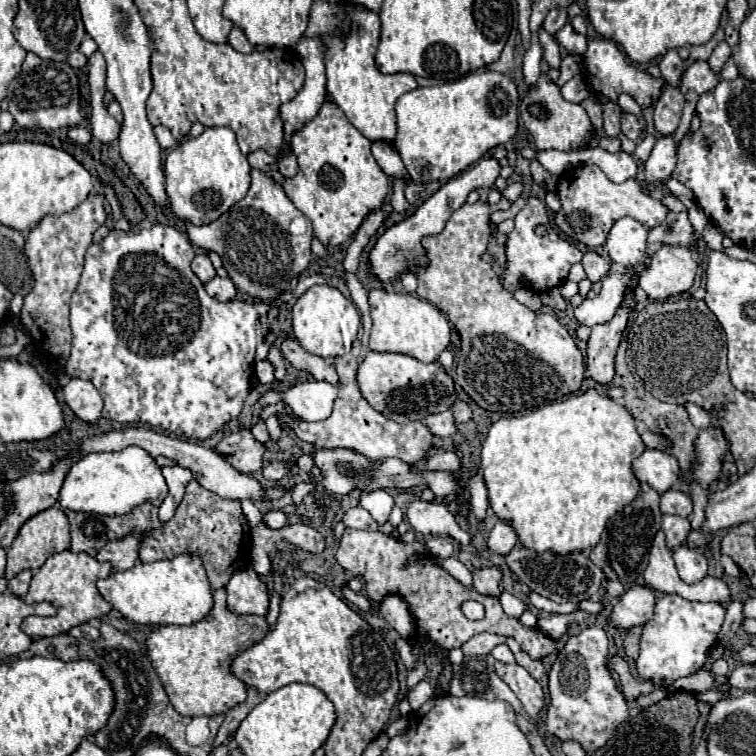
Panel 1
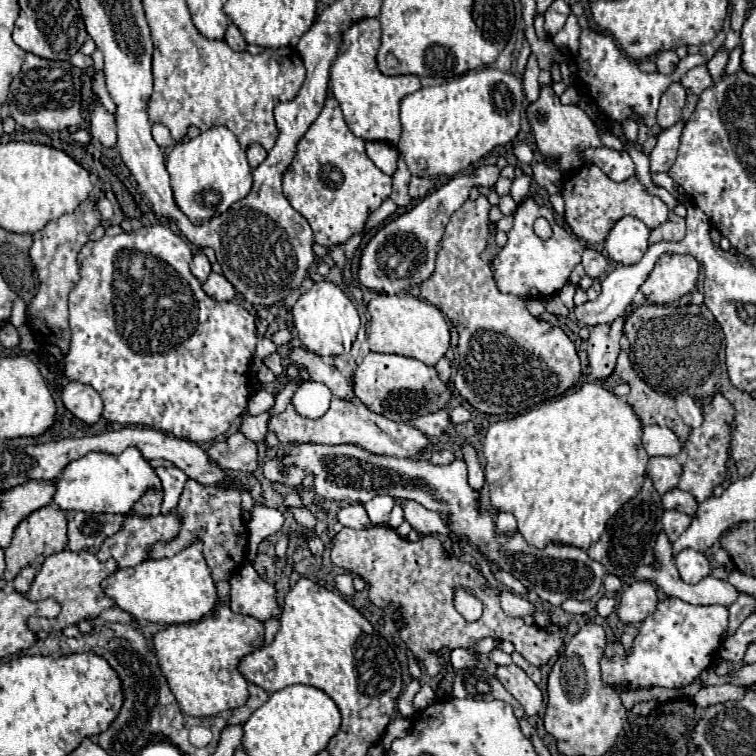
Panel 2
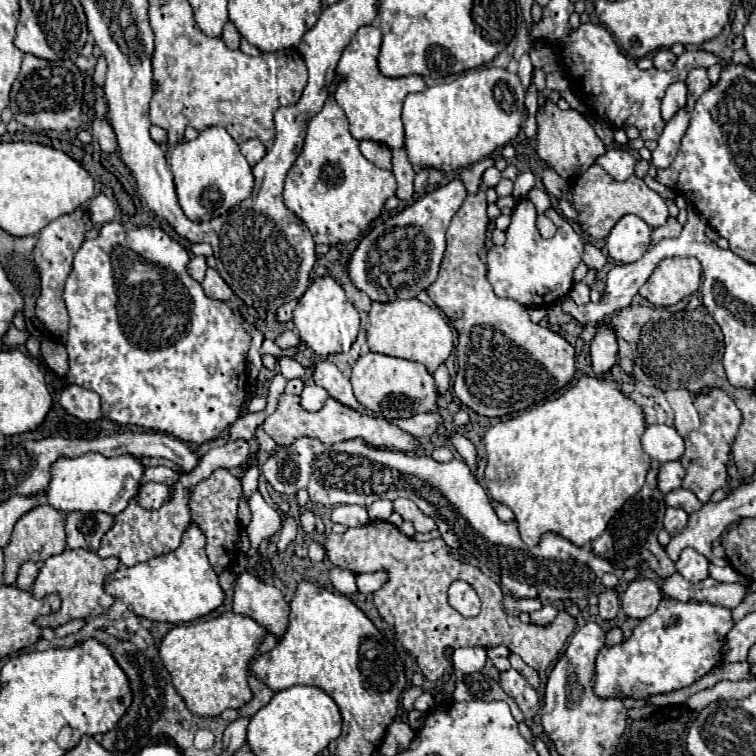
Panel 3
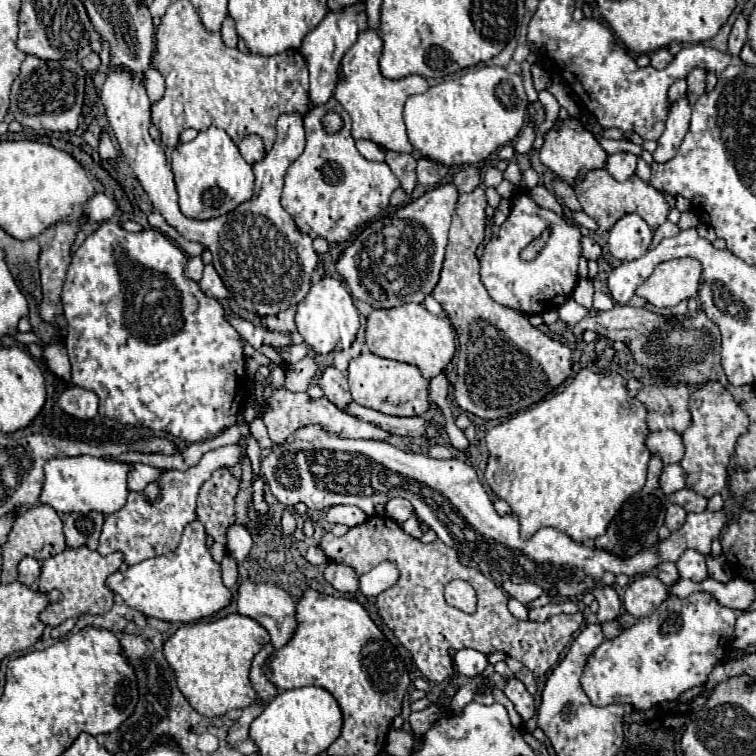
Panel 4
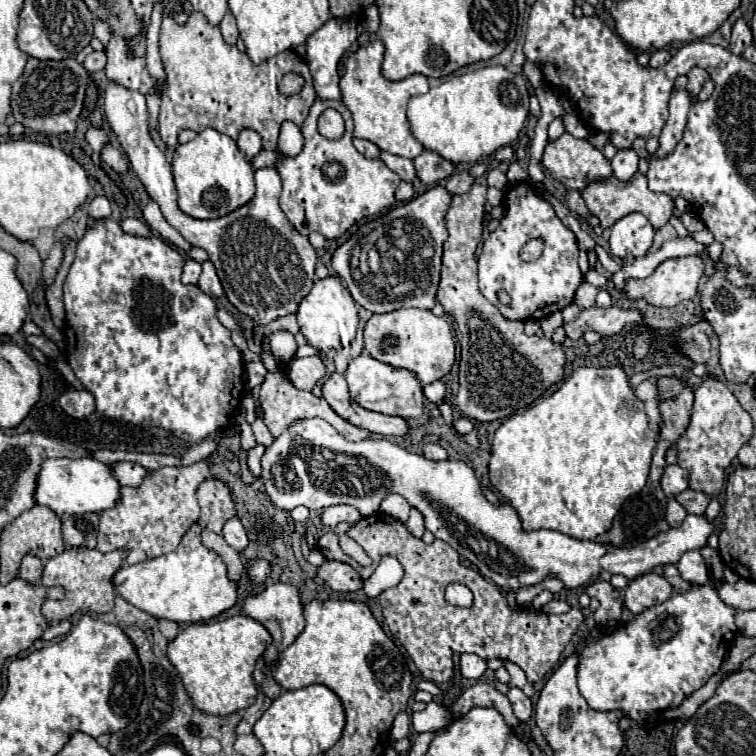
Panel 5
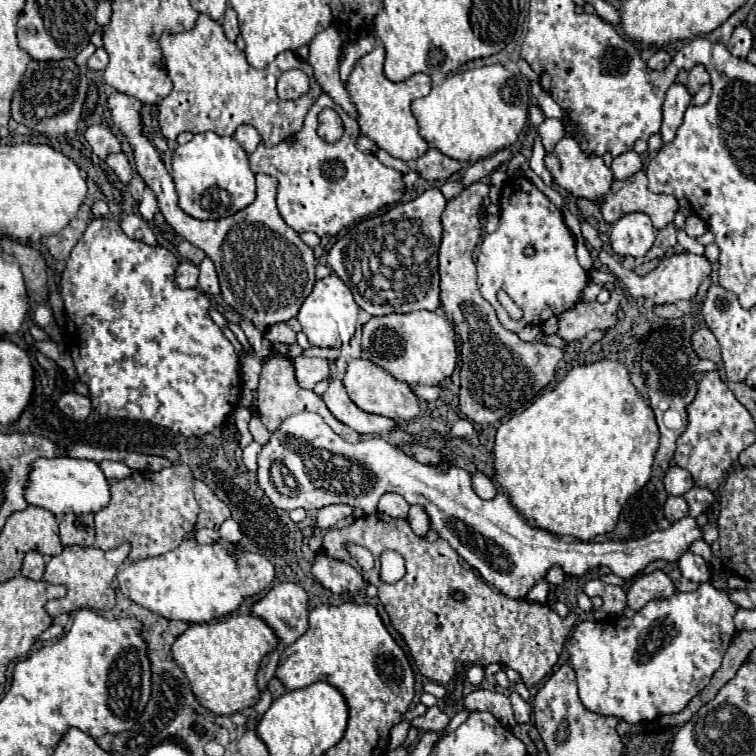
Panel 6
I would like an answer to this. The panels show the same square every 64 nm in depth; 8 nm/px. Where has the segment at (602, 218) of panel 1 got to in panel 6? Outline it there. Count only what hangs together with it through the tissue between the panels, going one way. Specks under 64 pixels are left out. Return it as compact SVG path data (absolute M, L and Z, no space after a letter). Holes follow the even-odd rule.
M636 172L628 180L614 180L606 200L600 204L606 222L614 224L618 218L630 212L644 212L652 218L654 228L662 230L674 222L678 202L670 194L654 194L648 188L644 172Z

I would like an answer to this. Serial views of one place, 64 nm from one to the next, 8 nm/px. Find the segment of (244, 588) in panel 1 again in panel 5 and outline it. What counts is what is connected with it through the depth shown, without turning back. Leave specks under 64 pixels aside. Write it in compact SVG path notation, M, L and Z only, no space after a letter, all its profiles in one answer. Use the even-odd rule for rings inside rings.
M282 582L270 584L262 594L250 596L244 602L244 614L258 620L258 622L262 622L274 638L272 646L264 652L264 662L266 662L264 676L270 676L270 668L272 668L274 660L278 658L278 654L282 650L286 650L286 646L290 646L290 642L294 642L294 638L298 638L298 634L304 630L306 618L302 614L302 610L304 610L304 606L302 606L302 600L300 600L300 590L292 584L282 584Z

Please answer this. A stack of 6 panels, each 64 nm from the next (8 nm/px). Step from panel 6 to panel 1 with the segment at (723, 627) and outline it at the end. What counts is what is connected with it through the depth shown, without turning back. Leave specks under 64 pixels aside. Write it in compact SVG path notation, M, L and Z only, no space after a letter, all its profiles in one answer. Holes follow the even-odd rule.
M664 596L656 602L656 612L650 622L644 624L640 638L640 652L636 658L636 672L640 678L660 686L672 686L678 678L692 676L702 670L710 648L718 640L726 610L722 604L688 602L680 596Z

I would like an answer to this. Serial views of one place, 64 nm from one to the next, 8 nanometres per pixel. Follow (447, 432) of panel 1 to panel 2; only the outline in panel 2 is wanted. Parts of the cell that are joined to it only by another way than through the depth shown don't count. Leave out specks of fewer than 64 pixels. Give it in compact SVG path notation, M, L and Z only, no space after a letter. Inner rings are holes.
M438 410L434 414L426 414L426 416L418 416L410 422L410 426L414 426L416 430L422 430L422 434L426 436L440 436L446 426L448 426L450 418L446 410Z

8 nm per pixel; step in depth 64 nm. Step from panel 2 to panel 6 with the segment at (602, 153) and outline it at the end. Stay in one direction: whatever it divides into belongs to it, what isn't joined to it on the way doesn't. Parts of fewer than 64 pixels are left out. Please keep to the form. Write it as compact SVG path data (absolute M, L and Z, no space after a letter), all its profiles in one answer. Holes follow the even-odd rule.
M634 150L616 156L612 162L612 172L614 172L616 180L626 180L632 174L636 174L638 170L642 170L642 158Z

